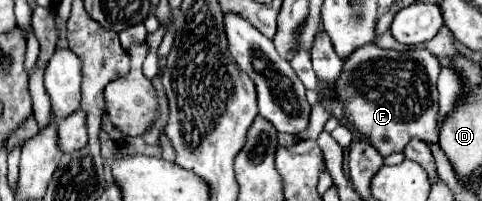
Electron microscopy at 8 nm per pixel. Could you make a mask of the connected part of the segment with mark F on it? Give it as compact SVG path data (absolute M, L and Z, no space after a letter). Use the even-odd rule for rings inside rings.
M366 43L344 61L344 71L338 79L338 97L346 101L346 113L350 113L354 129L362 129L370 144L386 157L402 151L412 137L424 139L426 143L438 141L438 73L440 63L428 49L394 51Z

